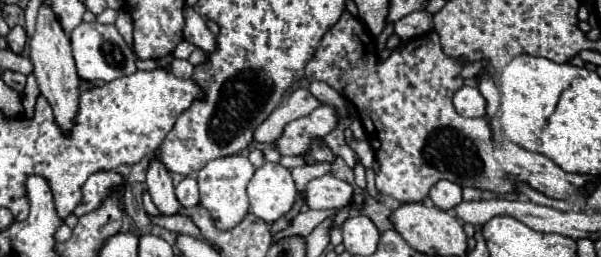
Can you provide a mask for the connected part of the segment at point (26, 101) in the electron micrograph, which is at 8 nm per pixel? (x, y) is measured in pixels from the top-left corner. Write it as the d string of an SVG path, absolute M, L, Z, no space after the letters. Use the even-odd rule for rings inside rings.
M33 75L27 77L27 87L21 95L21 101L23 101L23 107L25 107L25 119L31 119L31 115L35 113L35 103L37 103L37 97L39 97L39 87L37 87L37 81Z

